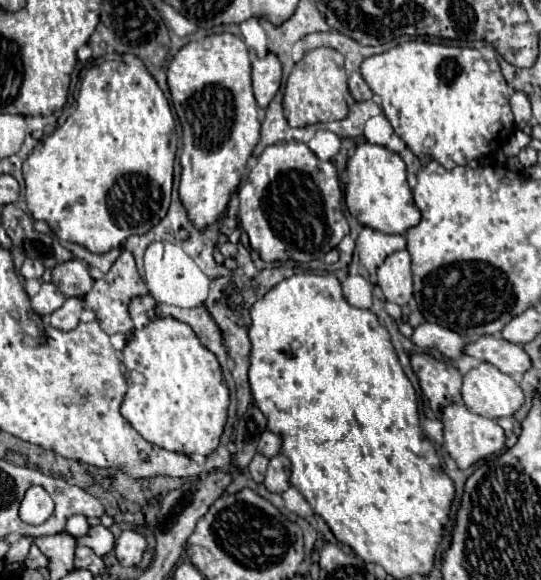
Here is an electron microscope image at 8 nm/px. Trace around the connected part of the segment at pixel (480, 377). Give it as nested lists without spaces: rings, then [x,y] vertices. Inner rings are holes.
[[[482,362],[464,376],[462,400],[474,414],[494,420],[514,416],[514,412],[524,404],[524,394],[512,376]]]

